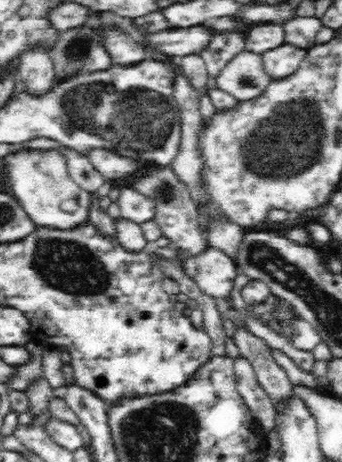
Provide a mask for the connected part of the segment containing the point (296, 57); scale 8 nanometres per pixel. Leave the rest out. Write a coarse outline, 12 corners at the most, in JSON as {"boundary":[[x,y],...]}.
{"boundary":[[284,42],[261,53],[272,79],[292,75],[305,48]]}

